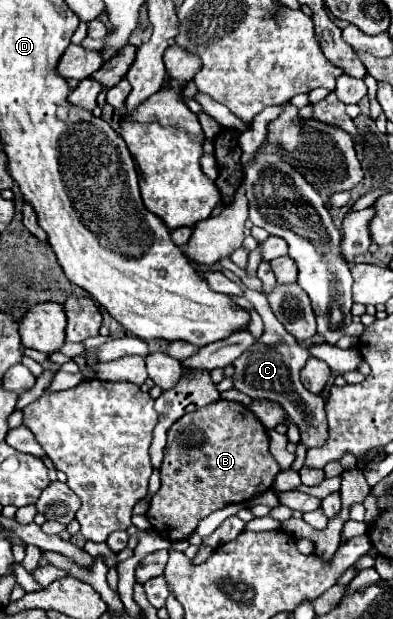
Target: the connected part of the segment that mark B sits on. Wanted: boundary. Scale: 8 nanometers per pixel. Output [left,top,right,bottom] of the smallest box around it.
[148,400,278,542]

